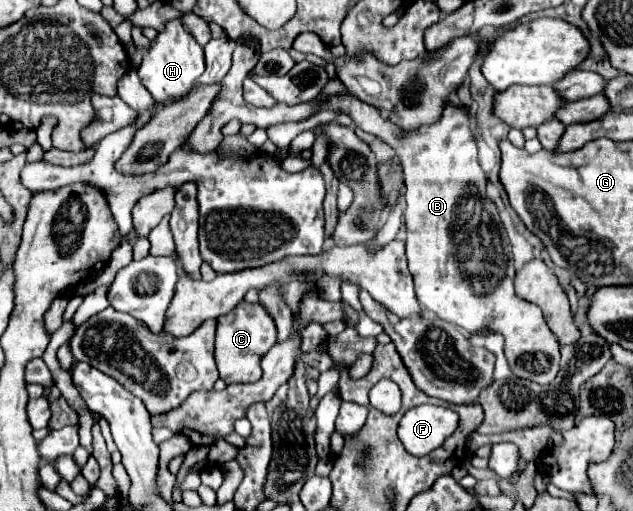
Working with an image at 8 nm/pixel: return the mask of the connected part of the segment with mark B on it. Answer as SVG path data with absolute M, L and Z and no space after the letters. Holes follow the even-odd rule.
M238 44L234 50L234 60L232 60L232 68L228 72L228 76L222 80L222 92L218 94L218 98L214 100L210 114L206 114L206 118L202 118L194 132L192 132L192 148L202 150L202 152L210 152L212 148L220 146L222 142L222 126L232 120L238 118L240 122L252 122L260 128L278 124L278 122L298 122L304 120L320 110L342 110L344 114L348 114L354 124L358 128L362 128L364 132L372 132L378 138L382 138L386 144L390 144L392 148L396 148L396 160L402 164L402 172L404 172L404 182L406 182L406 212L404 212L404 224L406 224L406 258L408 258L408 270L414 278L414 288L416 288L416 298L422 304L422 308L428 308L430 312L434 312L438 318L446 320L446 322L454 322L460 328L464 328L468 334L486 328L490 332L500 332L506 338L504 344L504 354L508 358L508 364L512 368L512 372L518 378L524 380L534 380L536 384L550 384L550 380L554 380L554 376L558 374L560 368L560 346L556 336L550 332L550 328L546 326L542 312L518 298L514 294L514 260L512 260L512 250L510 250L510 240L506 230L502 228L502 224L498 224L494 220L494 216L498 216L498 210L494 206L492 200L486 198L486 176L482 172L482 168L478 166L478 158L476 158L476 142L470 140L470 124L468 124L468 112L448 104L444 108L442 118L432 124L432 126L420 126L416 132L404 134L400 130L396 130L390 122L384 120L384 116L380 114L380 110L362 104L356 96L332 96L328 100L312 100L310 104L300 104L300 106L286 106L286 104L278 104L270 110L262 110L262 108L254 108L250 104L244 102L242 98L242 88L238 88L238 84L244 82L244 78L248 76L248 72L256 66L258 62L258 54L254 50L254 46L250 44ZM474 268L490 268L490 274L486 278L476 278L474 276Z

